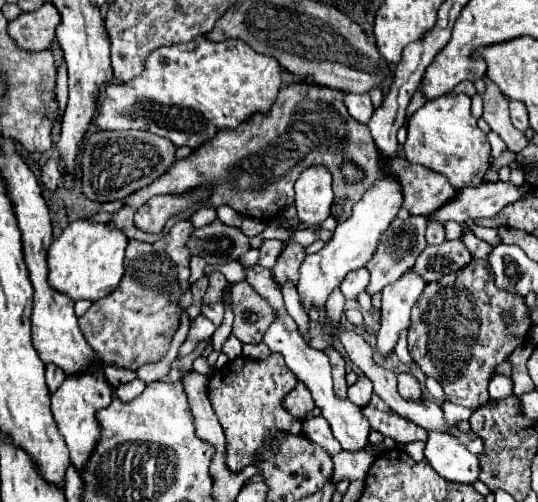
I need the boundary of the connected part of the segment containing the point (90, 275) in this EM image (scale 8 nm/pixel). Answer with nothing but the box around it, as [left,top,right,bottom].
[48,219,128,299]

